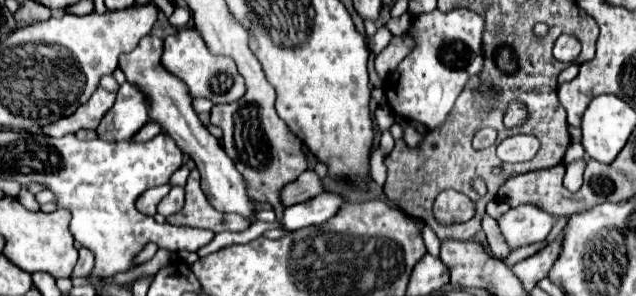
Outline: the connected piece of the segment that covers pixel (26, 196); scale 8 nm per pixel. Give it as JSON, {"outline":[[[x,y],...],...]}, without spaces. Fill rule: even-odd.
{"outline":[[[23,185],[23,187],[21,187],[21,191],[19,191],[17,199],[19,199],[27,209],[31,209],[31,211],[39,209],[39,203],[35,201],[35,195],[29,191],[29,187],[27,187],[27,185]]]}

